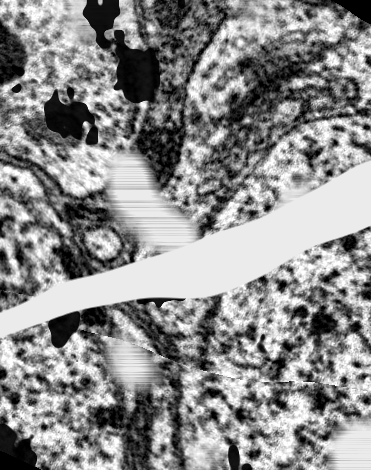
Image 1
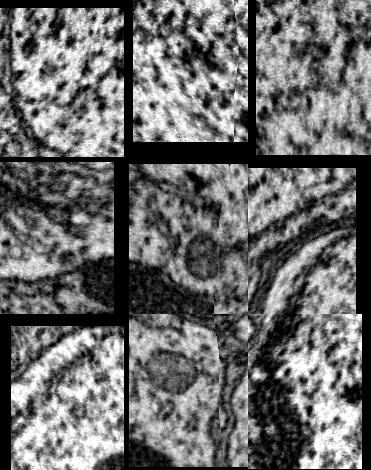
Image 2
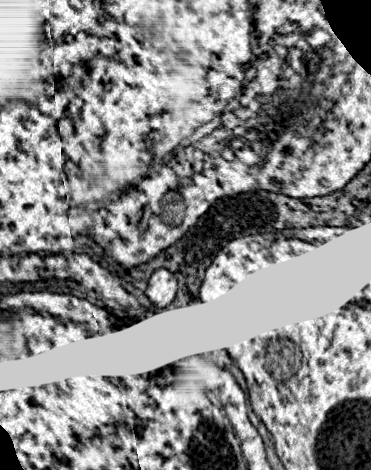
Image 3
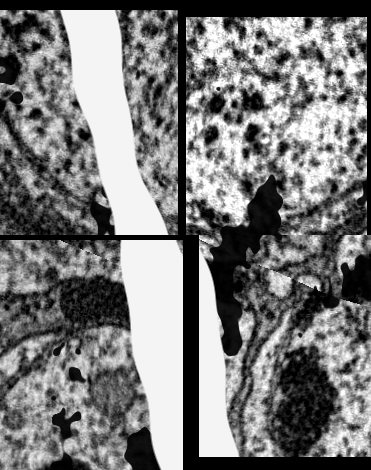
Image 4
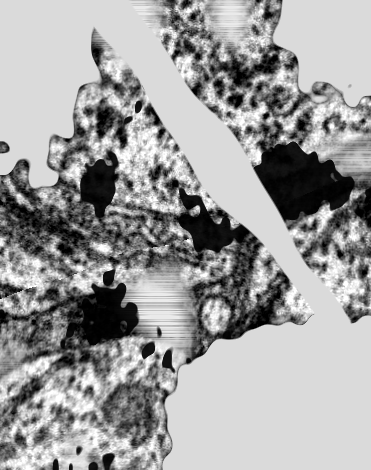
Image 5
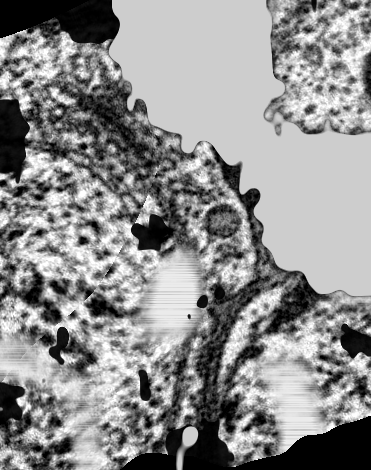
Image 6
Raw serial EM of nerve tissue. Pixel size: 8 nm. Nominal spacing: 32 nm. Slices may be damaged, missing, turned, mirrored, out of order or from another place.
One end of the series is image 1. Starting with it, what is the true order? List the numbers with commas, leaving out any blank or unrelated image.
1, 5, 3, 4, 6, 2

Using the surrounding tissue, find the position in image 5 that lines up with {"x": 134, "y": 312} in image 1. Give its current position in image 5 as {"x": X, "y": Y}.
{"x": 239, "y": 282}

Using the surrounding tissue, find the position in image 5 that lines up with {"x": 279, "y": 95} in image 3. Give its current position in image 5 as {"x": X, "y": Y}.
{"x": 41, "y": 204}

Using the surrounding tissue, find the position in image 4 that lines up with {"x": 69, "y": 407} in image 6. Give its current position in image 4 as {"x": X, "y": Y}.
{"x": 337, "y": 75}

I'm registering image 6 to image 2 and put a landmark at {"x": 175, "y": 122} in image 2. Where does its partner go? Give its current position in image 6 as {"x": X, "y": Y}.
{"x": 104, "y": 255}

